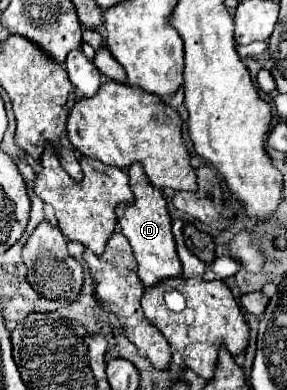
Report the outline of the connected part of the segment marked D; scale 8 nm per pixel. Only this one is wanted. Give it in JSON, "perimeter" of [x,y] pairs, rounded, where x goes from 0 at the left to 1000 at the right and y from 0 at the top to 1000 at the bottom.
{"perimeter":[[[460,421],[446,431],[446,446],[453,446],[453,482],[460,482],[474,513],[453,528],[418,523],[404,533],[404,554],[411,554],[425,600],[439,600],[446,621],[467,641],[467,656],[481,672],[481,708],[488,708],[502,738],[523,738],[523,733],[544,733],[544,723],[557,723],[557,718],[634,708],[634,677],[606,641],[599,559],[585,549],[578,513],[571,513],[564,492],[516,467],[488,421],[474,421],[474,426]]]}

